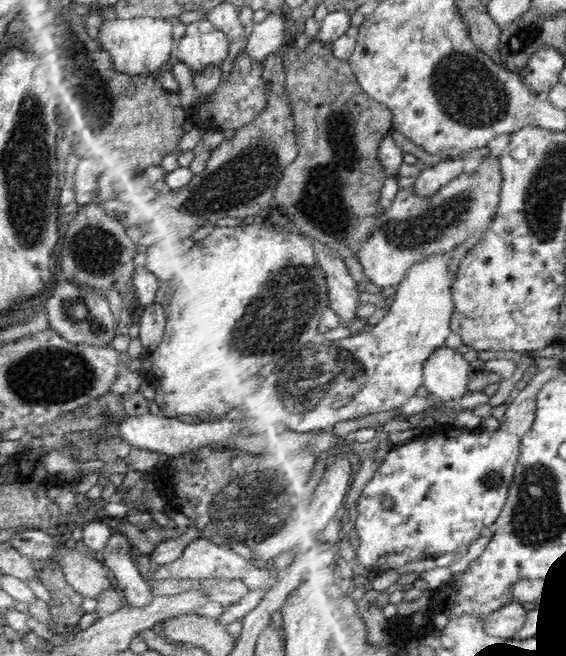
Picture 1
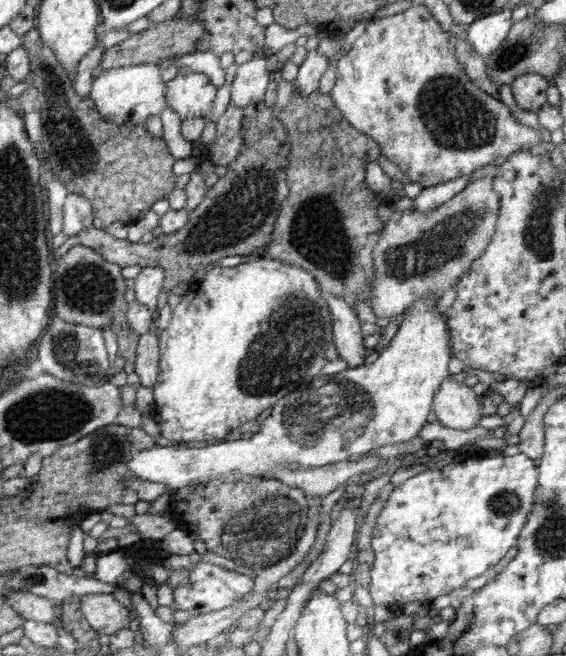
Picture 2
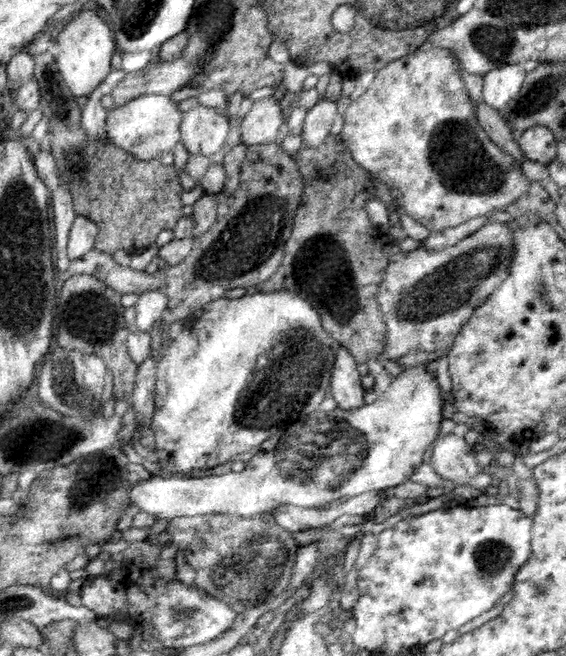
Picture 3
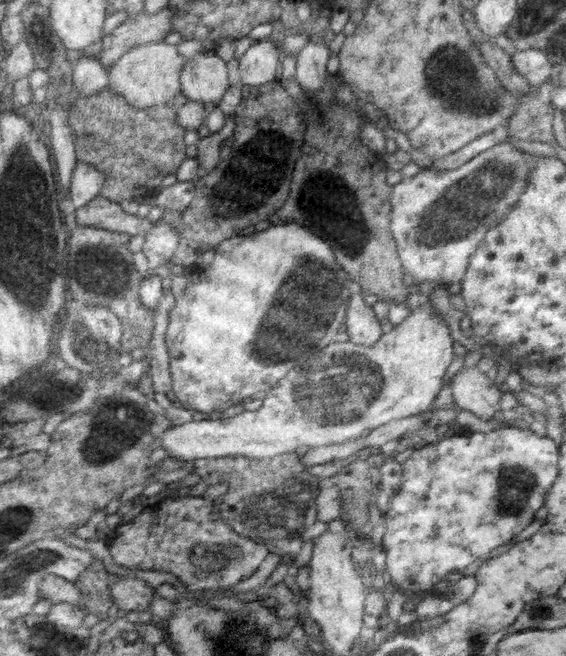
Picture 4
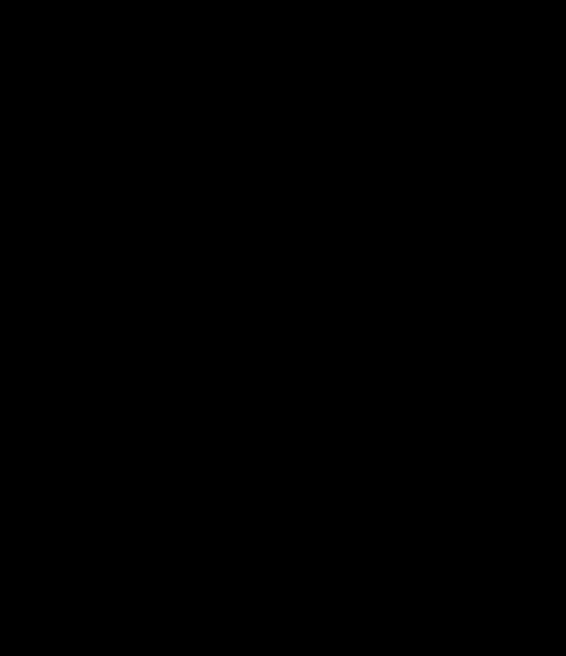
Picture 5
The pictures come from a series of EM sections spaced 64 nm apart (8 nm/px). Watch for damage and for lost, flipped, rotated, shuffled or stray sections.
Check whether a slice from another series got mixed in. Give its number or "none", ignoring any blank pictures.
none

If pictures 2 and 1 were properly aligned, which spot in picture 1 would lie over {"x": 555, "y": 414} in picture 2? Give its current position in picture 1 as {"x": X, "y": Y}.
{"x": 548, "y": 395}

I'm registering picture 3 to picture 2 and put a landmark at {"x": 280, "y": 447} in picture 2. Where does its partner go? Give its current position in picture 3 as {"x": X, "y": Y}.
{"x": 271, "y": 484}

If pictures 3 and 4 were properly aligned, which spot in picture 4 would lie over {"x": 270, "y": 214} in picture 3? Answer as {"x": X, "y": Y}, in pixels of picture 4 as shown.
{"x": 272, "y": 152}

